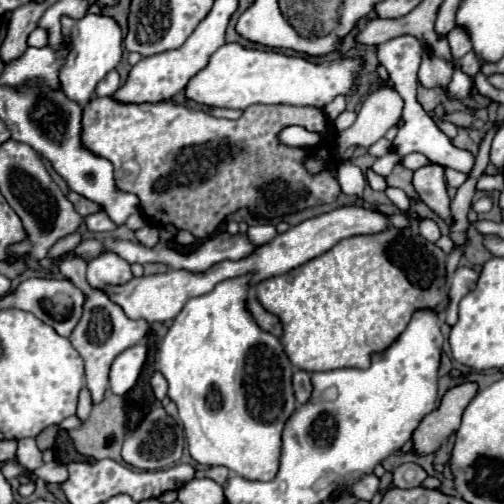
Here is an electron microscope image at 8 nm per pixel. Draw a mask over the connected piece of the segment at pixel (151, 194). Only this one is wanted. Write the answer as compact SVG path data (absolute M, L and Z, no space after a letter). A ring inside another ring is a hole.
M94 98L86 104L82 112L82 146L96 156L102 156L114 166L114 180L118 190L132 192L142 202L142 212L150 224L166 226L174 224L180 230L188 230L198 240L216 232L218 224L226 218L226 196L218 192L222 188L222 180L218 180L218 172L210 172L210 168L230 168L234 152L242 150L258 150L258 148L278 148L278 132L284 126L304 126L308 130L326 134L328 122L320 108L310 106L266 106L256 104L242 112L238 120L214 118L204 110L192 110L172 100L164 102L142 102L142 104L124 104L114 98Z

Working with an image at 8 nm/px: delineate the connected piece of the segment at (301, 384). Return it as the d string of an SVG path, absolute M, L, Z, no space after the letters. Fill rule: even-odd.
M304 370L294 372L292 376L292 386L294 386L294 396L298 404L304 404L310 398L310 374Z

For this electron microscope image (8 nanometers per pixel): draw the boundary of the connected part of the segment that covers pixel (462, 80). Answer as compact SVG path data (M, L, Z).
M458 66L454 68L452 80L446 86L446 98L448 100L464 100L472 94L474 88L474 76L468 76L466 72L462 72Z

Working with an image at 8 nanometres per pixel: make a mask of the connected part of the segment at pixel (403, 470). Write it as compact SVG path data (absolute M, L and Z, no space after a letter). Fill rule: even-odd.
M402 464L398 470L394 470L394 484L398 488L414 488L420 486L426 476L428 474L418 464Z

